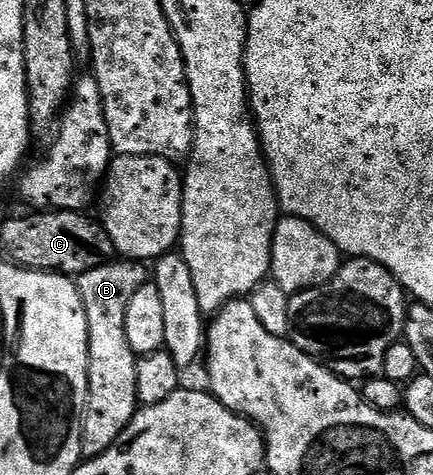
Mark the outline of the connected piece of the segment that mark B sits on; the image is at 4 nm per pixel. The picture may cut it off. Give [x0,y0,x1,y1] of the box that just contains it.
[76,260,147,459]

